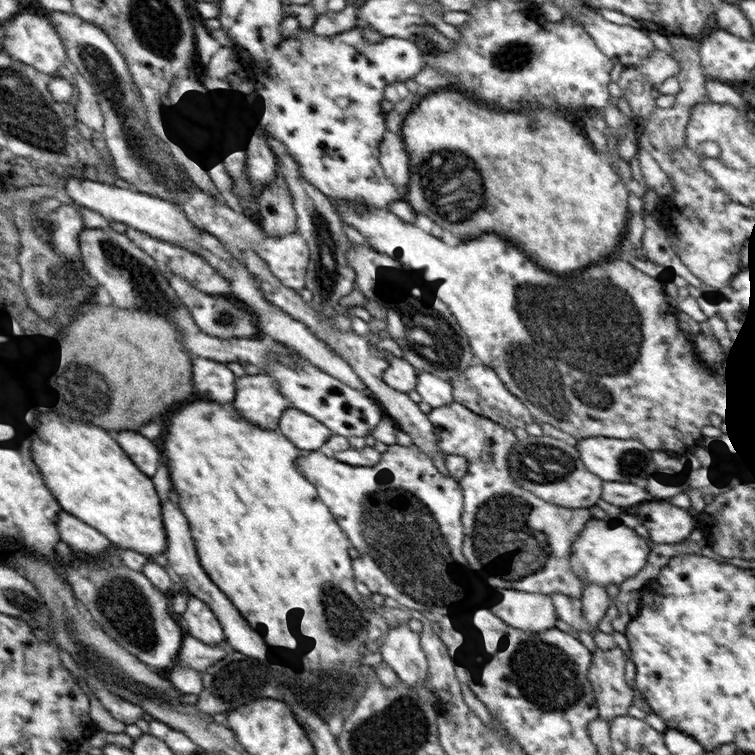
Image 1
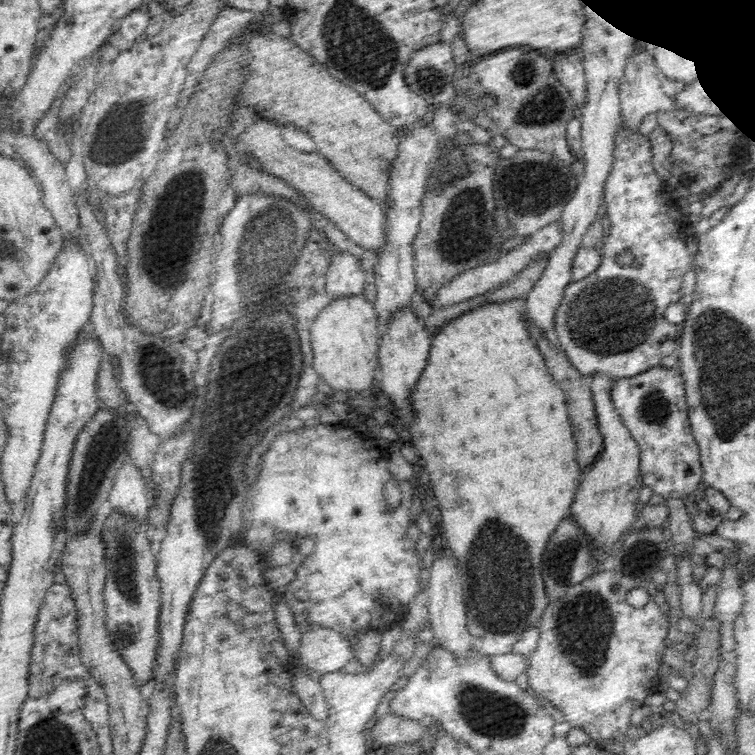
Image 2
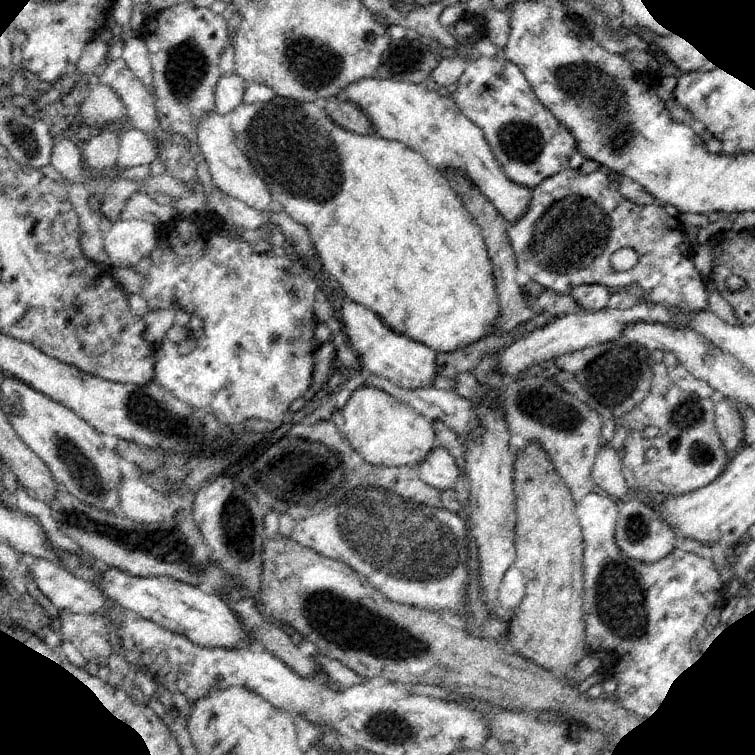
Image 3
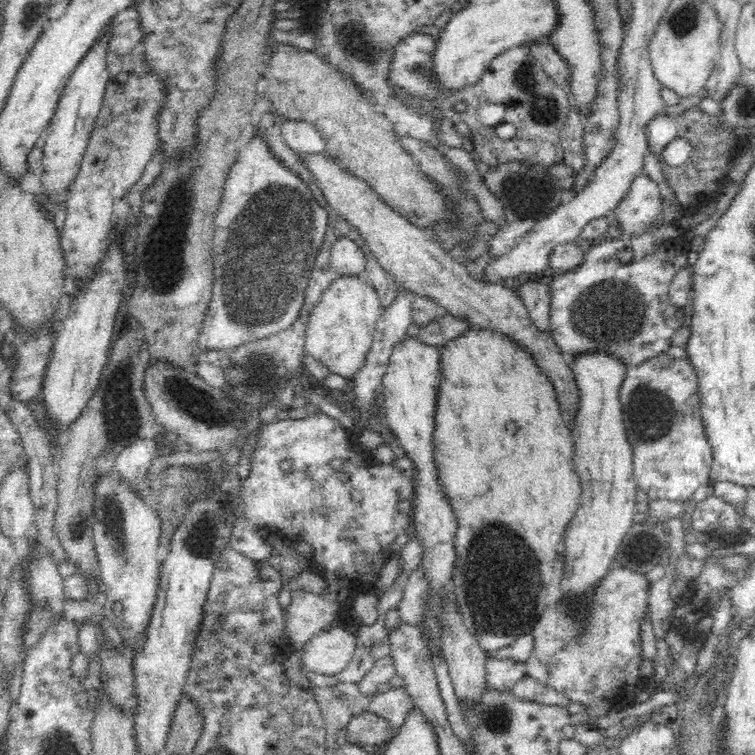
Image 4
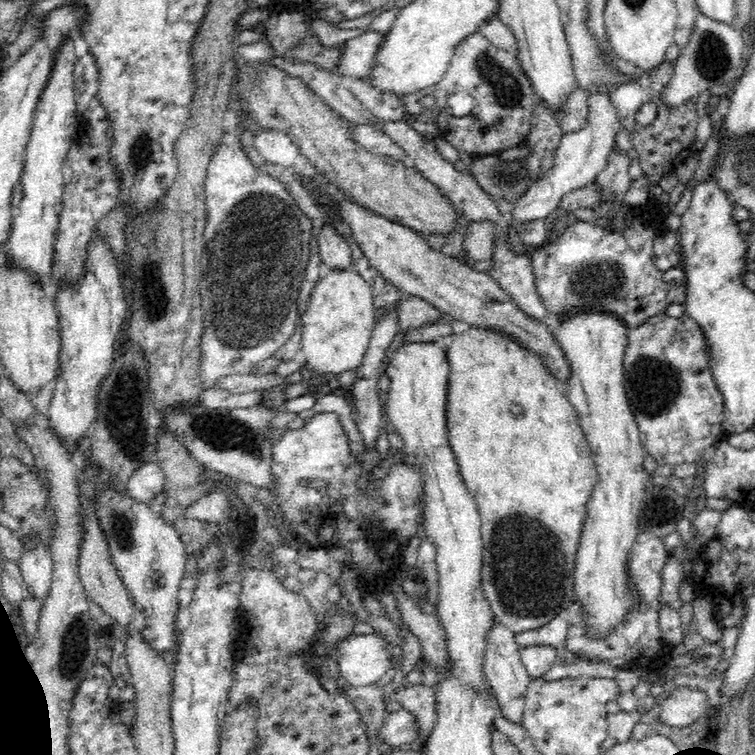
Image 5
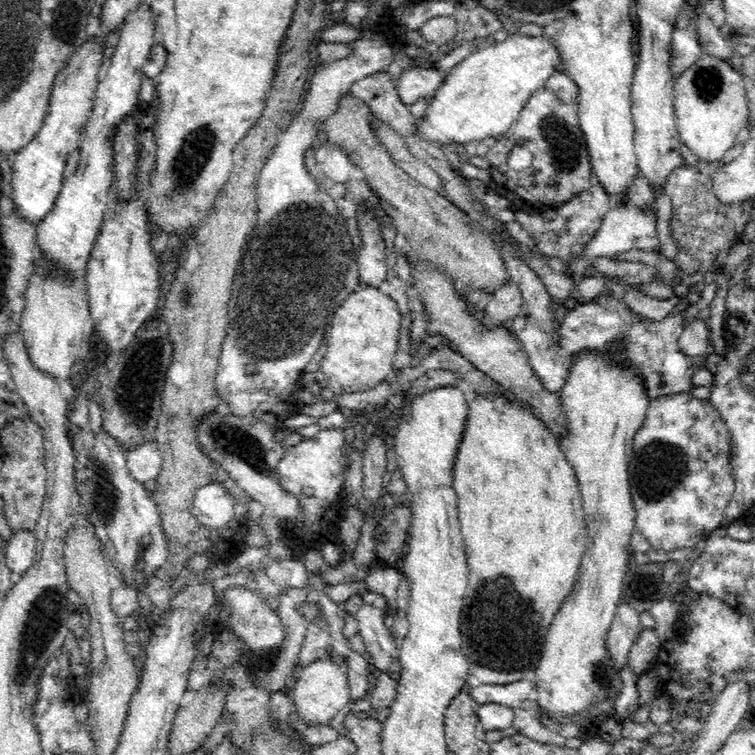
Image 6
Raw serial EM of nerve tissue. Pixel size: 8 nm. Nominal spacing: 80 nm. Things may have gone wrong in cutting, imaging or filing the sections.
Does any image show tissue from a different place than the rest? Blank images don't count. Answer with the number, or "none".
1

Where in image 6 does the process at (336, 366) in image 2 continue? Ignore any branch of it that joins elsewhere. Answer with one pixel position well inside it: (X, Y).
(363, 334)

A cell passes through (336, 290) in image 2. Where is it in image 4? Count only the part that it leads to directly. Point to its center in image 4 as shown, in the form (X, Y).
(347, 258)

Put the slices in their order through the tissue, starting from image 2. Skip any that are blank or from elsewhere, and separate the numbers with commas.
2, 3, 4, 5, 6

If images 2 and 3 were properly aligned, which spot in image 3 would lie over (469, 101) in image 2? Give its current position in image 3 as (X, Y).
(646, 479)

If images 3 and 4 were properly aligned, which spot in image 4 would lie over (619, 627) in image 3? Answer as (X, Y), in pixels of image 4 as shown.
(337, 28)

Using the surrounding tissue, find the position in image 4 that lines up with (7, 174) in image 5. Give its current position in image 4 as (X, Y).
(35, 130)

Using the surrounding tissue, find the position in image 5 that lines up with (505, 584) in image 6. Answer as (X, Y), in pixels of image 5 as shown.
(523, 528)

